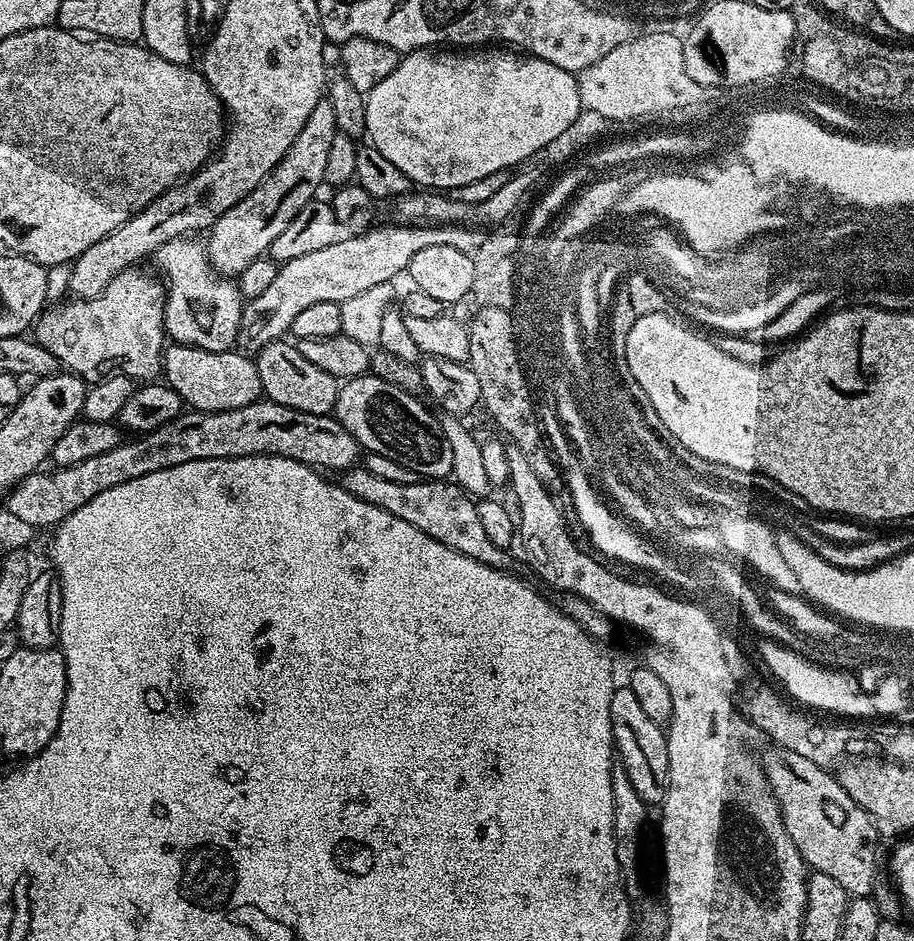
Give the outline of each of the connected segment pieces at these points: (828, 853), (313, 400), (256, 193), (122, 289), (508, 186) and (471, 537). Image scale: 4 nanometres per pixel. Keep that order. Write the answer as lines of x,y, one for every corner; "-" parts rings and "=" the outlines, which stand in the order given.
768,746
764,756
762,752
759,757
759,762
760,769
766,774
770,790
780,807
786,834
790,834
790,842
794,842
805,865
812,872
821,872
827,874
829,878
834,878
834,882
838,882
838,886
842,886
848,891
849,897
871,897
875,876
878,873
878,867
876,867
878,833
876,824
866,814
866,810
862,810
862,806
858,806
850,798
850,794
846,794
839,779
829,769
819,768
817,764
808,761
807,758
794,754
794,750
=
284,338
271,340
261,352
255,353
261,393
282,406
290,406
290,410
329,415
336,407
340,384
330,374
326,374
326,370
310,366
310,362
298,354
295,343
287,344
286,341
=
327,98
306,118
306,126
302,126
302,134
294,138
294,146
286,150
282,162
274,166
274,170
242,202
230,206
218,222
206,233
208,260
221,276
238,278
250,262
261,259
267,253
268,247
290,226
290,222
305,211
317,199
320,184
325,183
324,171
326,158
330,154
330,142
338,135
334,122
334,110
=
135,267
118,274
102,290
102,294
90,297
89,300
69,299
55,306
45,307
39,320
34,325
34,339
67,371
81,376
85,382
105,380
111,376
129,376
134,382
152,382
161,375
162,353
166,347
164,330
164,305
166,289
159,279
151,280
148,276
136,272
=
517,171
515,174
512,174
512,175
516,175
517,176
512,176
509,178
508,181
505,182
505,184
500,184
497,186
496,189
493,190
492,193
489,194
488,197
485,198
485,200
480,200
477,202
476,205
472,205
472,204
467,204
466,201
464,200
451,200
450,197
448,196
451,196
451,195
448,195
448,194
445,194
443,191
440,191
440,190
409,190
407,192
407,194
405,194
405,196
397,196
395,197
395,199
393,199
391,201
391,204
390,204
390,207
392,207
392,216
391,216
391,219
393,221
395,221
395,223
398,223
398,224
410,224
410,225
413,225
417,228
434,228
434,227
437,227
441,224
463,224
465,226
468,226
468,225
476,225
476,226
481,226
480,224
486,224
485,226
493,226
493,225
496,225
498,223
501,223
503,219
507,218
508,215
510,214
514,214
514,213
519,213
521,211
522,206
524,203
527,202
528,200
528,195
531,194
532,192
532,187
535,186
536,183
539,182
540,180
540,176
538,173
536,172
520,172
520,171
=
353,466
339,473
338,483
354,494
354,498
362,498
362,502
370,502
370,506
378,506
378,510
386,510
386,514
394,514
394,518
410,522
410,526
418,526
418,530
422,530
422,534
430,534
434,542
442,542
442,546
450,546
450,550
458,550
458,554
466,554
466,558
474,558
474,562
489,564
491,568
509,567
509,553
494,546
494,542
490,542
490,537
484,533
482,522
478,519
476,500
451,479
422,478
418,482
390,482
370,474
370,470
363,466

